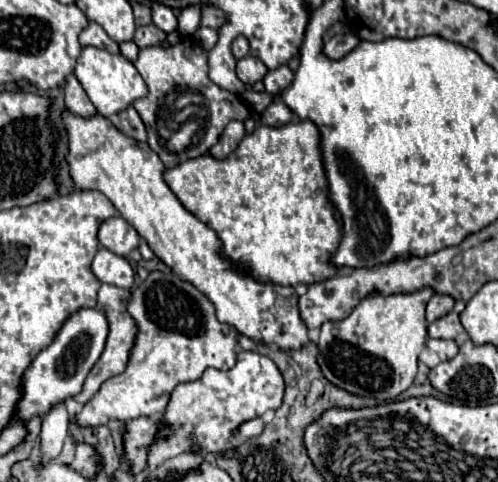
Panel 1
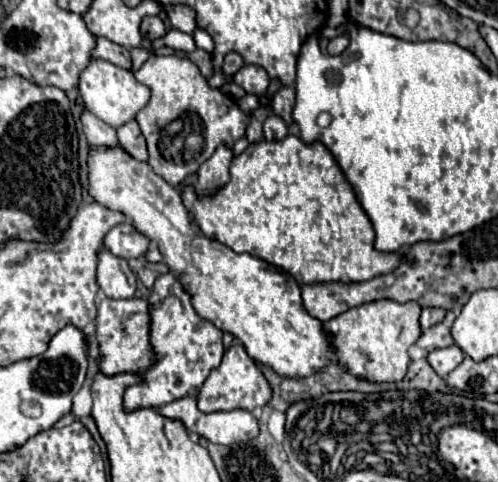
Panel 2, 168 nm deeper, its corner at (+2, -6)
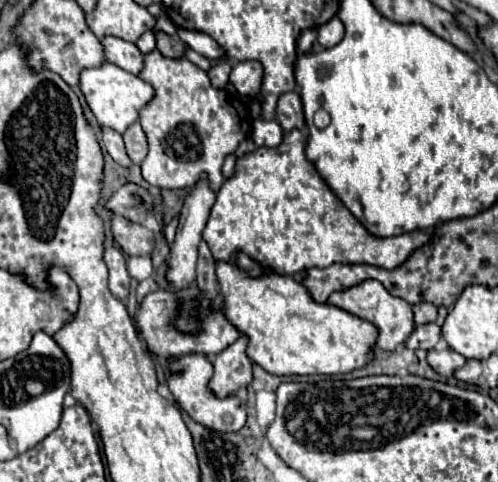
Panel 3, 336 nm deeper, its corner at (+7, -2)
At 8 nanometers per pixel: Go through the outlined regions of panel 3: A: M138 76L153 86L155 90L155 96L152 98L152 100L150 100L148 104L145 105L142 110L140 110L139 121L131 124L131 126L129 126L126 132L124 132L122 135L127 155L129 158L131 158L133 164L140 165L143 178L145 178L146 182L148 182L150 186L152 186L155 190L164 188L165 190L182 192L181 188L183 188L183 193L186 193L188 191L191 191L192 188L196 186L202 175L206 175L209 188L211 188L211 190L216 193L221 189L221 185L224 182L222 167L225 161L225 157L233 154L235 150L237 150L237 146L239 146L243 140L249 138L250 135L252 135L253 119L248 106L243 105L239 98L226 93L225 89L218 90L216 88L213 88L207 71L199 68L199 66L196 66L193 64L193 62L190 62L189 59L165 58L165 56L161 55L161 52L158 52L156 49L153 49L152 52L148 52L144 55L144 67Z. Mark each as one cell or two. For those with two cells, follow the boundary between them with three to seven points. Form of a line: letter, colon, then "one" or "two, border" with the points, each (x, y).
A: two, border (138, 121), (148, 145), (146, 155), (140, 164)

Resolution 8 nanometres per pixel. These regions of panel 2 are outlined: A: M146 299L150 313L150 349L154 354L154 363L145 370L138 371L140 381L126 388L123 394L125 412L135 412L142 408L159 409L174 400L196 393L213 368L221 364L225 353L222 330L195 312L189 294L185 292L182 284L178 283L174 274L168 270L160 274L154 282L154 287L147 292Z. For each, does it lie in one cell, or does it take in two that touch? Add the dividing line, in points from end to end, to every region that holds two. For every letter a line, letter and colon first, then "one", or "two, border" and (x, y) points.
A: one

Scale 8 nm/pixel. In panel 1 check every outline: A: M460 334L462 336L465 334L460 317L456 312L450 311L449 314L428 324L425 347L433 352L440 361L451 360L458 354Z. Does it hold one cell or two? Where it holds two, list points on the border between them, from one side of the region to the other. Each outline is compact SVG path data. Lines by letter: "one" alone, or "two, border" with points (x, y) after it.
A: two, border (427, 339), (432, 337), (457, 340)

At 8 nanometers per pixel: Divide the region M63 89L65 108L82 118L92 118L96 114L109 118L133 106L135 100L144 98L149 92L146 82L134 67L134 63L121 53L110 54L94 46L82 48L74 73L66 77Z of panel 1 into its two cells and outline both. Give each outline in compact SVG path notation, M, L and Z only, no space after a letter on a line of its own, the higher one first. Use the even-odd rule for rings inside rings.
M94 46L82 48L73 75L76 75L78 82L99 114L107 118L133 106L135 100L144 98L149 92L146 82L134 67L134 63L127 60L121 53L110 54Z
M68 75L63 85L65 108L75 116L82 118L92 118L99 114L98 110L90 102L90 98L86 95L84 88L80 82L78 82L76 75Z

